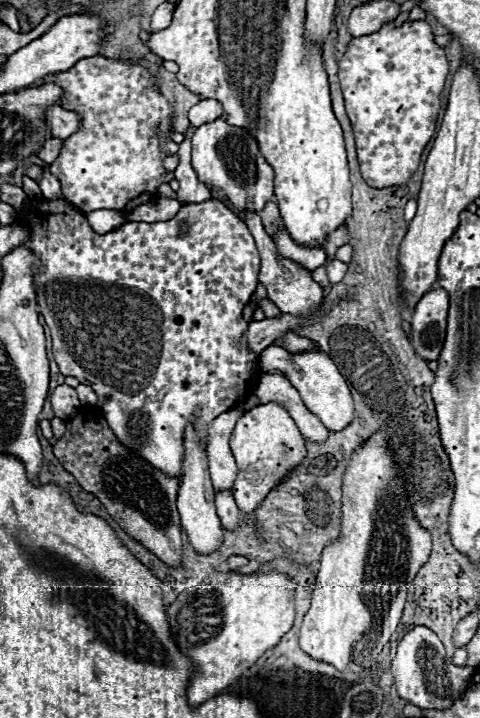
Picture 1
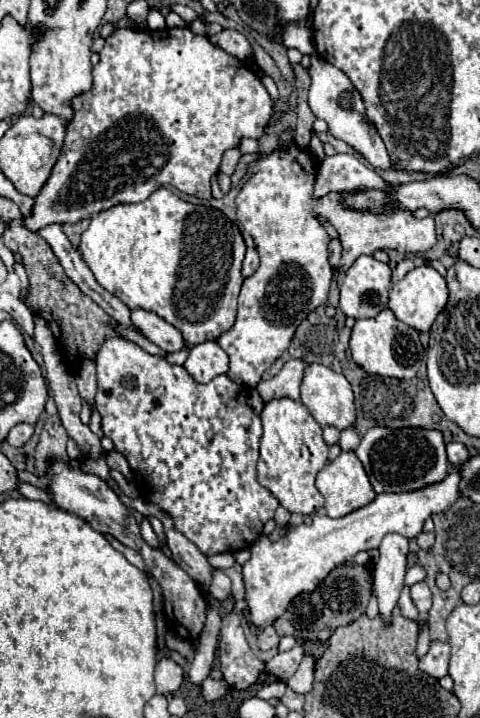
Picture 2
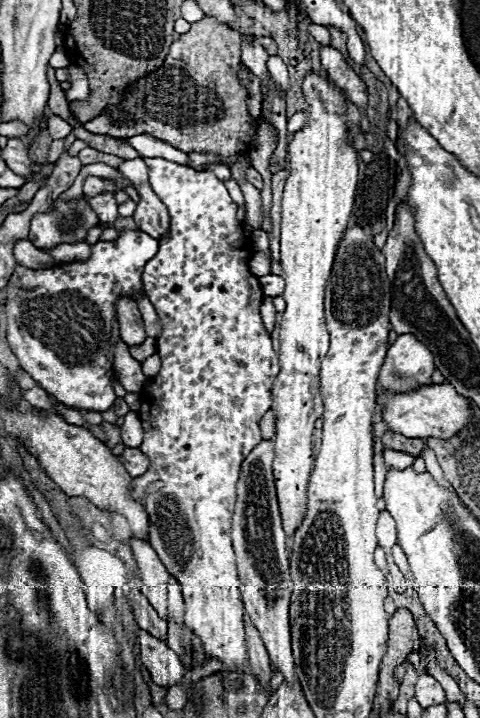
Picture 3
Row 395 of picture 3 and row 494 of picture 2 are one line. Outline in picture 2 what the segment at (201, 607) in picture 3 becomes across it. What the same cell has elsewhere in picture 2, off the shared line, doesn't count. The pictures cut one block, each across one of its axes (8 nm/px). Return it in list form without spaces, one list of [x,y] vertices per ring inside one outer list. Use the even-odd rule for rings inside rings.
[[[120,336],[116,338],[106,338],[104,344],[100,346],[98,354],[96,354],[96,378],[98,378],[98,390],[96,390],[96,408],[102,416],[102,430],[104,436],[108,436],[114,444],[116,450],[120,454],[124,454],[124,458],[128,460],[132,472],[134,472],[134,484],[140,492],[140,496],[148,502],[154,502],[156,506],[160,506],[164,512],[168,512],[174,520],[174,526],[178,532],[182,532],[190,542],[194,542],[198,546],[198,550],[202,550],[202,554],[212,556],[212,554],[220,554],[220,552],[236,552],[236,550],[244,550],[250,548],[260,536],[262,536],[262,528],[264,524],[274,518],[274,512],[278,508],[278,500],[258,484],[256,480],[256,464],[260,458],[260,434],[262,434],[262,422],[260,416],[252,410],[252,406],[248,406],[248,396],[250,396],[250,388],[244,388],[236,382],[232,382],[226,374],[214,378],[208,384],[200,384],[196,382],[188,370],[184,366],[176,366],[166,362],[160,356],[152,356],[146,350],[142,350],[138,344],[124,340]]]

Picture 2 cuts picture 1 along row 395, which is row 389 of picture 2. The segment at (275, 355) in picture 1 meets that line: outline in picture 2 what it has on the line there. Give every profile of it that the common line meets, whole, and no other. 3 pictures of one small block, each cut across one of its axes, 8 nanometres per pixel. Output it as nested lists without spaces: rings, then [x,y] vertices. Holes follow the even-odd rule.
[[[324,364],[306,366],[302,386],[300,386],[300,402],[310,410],[310,414],[316,418],[316,422],[320,426],[328,424],[328,426],[334,426],[334,428],[342,430],[342,428],[350,428],[354,424],[356,408],[354,408],[352,388],[342,374],[334,372],[332,368],[324,366]]]

